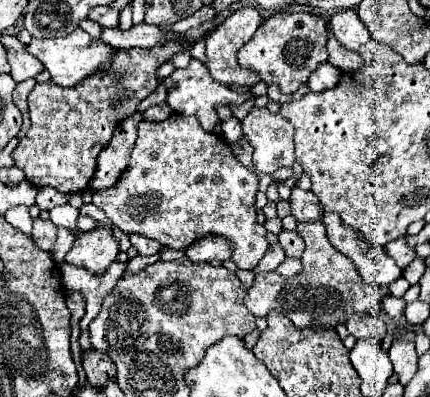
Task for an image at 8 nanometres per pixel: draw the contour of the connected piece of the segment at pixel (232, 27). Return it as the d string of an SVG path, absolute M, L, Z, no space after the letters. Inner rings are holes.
M243 8L243 10L233 12L211 34L207 34L207 38L205 38L205 42L207 42L207 58L209 58L207 68L209 68L211 76L217 82L221 82L221 84L231 84L231 82L235 82L235 84L257 84L261 80L261 76L259 76L257 70L253 70L253 68L241 68L239 62L235 60L235 48L239 50L243 44L247 44L251 40L251 36L257 32L257 28L261 26L261 22L263 22L263 18L259 16L257 10ZM235 42L237 42L237 46L235 46Z

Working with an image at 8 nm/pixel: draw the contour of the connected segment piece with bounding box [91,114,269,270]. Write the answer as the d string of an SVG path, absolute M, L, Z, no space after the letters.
M173 114L163 122L141 120L139 136L131 152L131 164L121 174L115 186L93 192L93 204L101 208L111 222L121 228L125 234L145 234L165 248L187 248L195 240L215 234L225 236L233 242L231 260L245 270L253 270L269 248L265 240L265 228L255 222L255 196L259 190L259 178L255 172L247 170L235 156L229 152L229 144L217 134L209 134L201 128L195 116Z

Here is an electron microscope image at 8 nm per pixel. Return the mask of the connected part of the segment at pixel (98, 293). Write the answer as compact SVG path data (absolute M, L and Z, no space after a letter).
M61 262L59 268L61 268L65 288L79 290L87 300L87 310L81 320L81 330L87 330L89 322L93 320L93 316L99 310L101 296L105 296L105 292L109 292L109 288L113 286L113 280L119 280L123 276L123 264L113 262L107 268L107 272L103 272L103 274L93 274L87 268L77 268L67 262Z

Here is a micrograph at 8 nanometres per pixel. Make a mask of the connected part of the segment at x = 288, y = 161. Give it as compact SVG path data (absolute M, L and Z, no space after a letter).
M265 116L259 118L259 122L255 122L253 118L245 118L241 126L243 126L243 134L255 146L253 164L259 172L273 174L277 168L293 164L295 128L291 124L279 124L277 116L273 116L273 120Z

